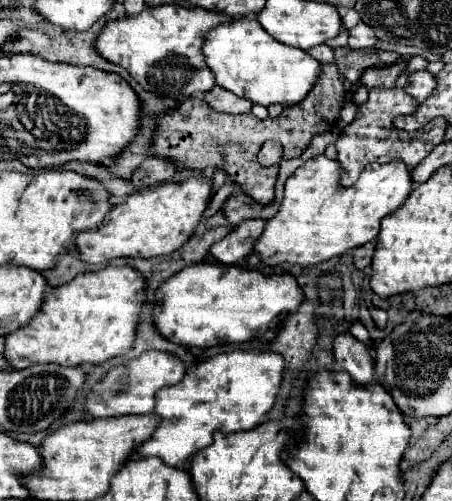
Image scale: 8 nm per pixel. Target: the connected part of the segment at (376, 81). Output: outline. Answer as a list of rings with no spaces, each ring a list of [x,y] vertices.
[[[398,62],[394,66],[386,66],[386,68],[368,68],[364,72],[364,76],[360,78],[360,84],[366,86],[368,90],[372,88],[392,88],[396,78],[402,74],[406,62]]]

